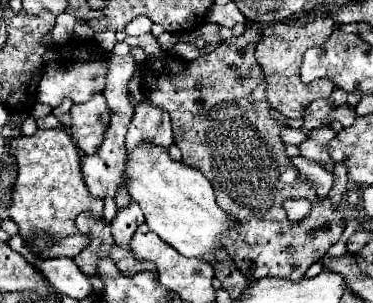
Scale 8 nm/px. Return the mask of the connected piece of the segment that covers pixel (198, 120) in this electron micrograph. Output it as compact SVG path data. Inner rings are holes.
M247 27L243 35L223 41L215 51L193 61L177 59L171 53L147 59L141 79L143 91L153 105L169 111L183 163L209 179L217 205L237 221L237 227L221 237L221 245L237 269L249 279L281 277L301 281L305 271L341 239L343 219L331 207L331 201L319 201L315 189L299 179L297 169L283 153L279 137L283 125L269 115L269 103L265 101L267 83L255 59L261 31L263 27ZM209 89L213 89L211 99L205 99ZM301 197L311 199L315 205L305 221L291 225L283 203Z

